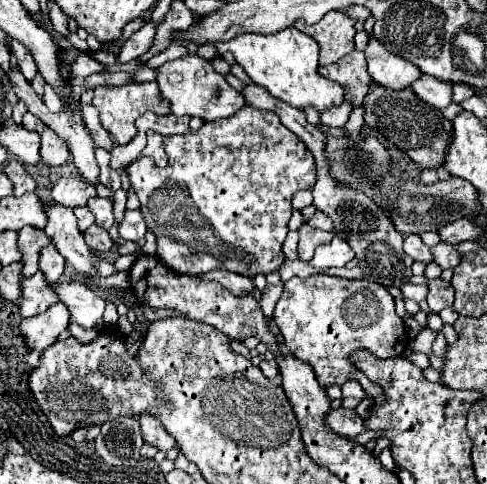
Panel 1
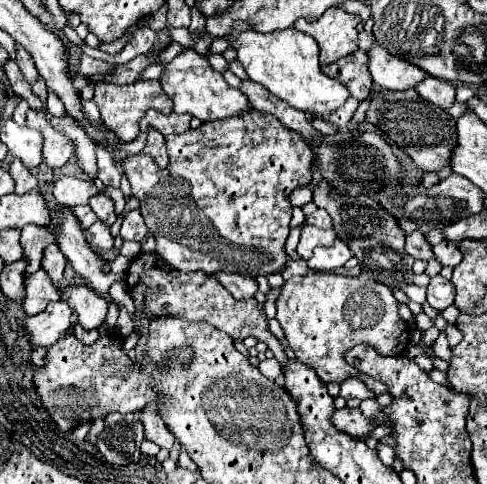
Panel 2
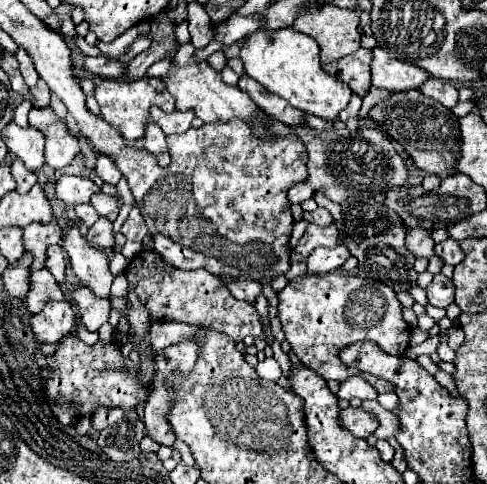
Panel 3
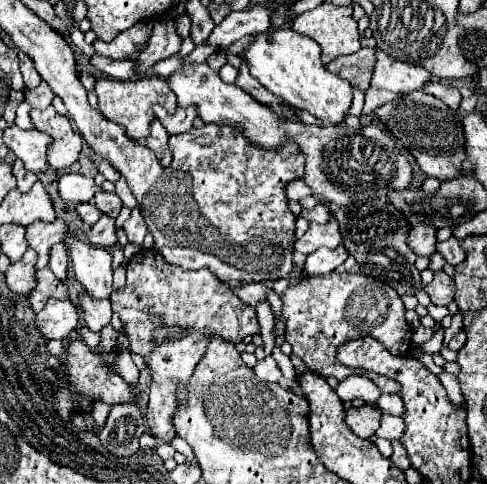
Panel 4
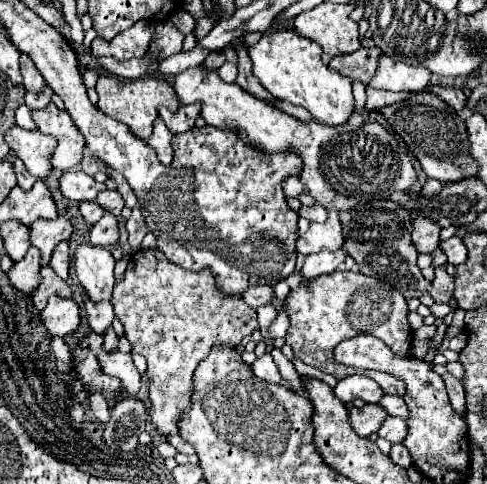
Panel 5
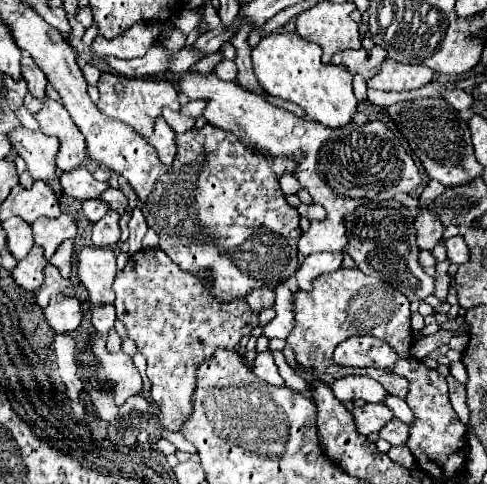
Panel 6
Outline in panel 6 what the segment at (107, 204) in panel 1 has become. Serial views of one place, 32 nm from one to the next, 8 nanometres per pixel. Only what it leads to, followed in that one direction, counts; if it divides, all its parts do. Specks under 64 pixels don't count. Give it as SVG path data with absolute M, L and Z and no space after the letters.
M114 188L104 190L104 192L100 194L100 200L106 202L112 210L116 210L116 214L120 214L120 216L124 214L124 210L126 210L126 206L128 206L128 204L126 204L126 196L124 196L118 188L116 188L116 190L114 190Z

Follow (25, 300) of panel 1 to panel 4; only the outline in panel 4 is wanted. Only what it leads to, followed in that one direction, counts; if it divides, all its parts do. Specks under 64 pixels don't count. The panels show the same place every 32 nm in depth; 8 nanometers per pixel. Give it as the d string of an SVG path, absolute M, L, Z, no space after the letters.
M48 268L38 270L34 276L36 276L36 286L30 292L30 296L28 296L30 308L34 312L40 312L44 308L44 304L48 302L48 298L58 298L58 300L66 300L68 298L66 286L60 280L56 280L52 276L52 272L48 272Z

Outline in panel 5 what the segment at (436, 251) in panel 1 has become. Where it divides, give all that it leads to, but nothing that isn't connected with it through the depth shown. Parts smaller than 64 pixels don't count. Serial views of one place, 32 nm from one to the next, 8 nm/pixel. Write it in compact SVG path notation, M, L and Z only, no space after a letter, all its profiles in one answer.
M452 236L446 242L440 242L440 250L444 250L444 254L448 258L448 264L454 264L454 266L462 264L468 258L468 250L464 248L462 238L458 238L458 236Z

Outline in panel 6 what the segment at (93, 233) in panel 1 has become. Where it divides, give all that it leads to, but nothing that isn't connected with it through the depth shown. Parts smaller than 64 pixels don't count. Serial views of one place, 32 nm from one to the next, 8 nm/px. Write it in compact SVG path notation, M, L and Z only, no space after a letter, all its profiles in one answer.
M112 210L104 214L94 226L92 226L92 244L94 246L114 246L120 240L120 226L118 226L120 216Z

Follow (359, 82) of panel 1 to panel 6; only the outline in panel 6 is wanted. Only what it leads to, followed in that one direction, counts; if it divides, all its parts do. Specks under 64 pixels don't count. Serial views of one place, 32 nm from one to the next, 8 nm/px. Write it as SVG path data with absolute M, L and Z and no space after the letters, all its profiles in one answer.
M372 46L370 50L358 48L352 52L338 52L336 56L332 56L330 62L334 66L344 66L352 76L360 74L364 80L370 80L380 70L384 58L386 58L384 48Z

